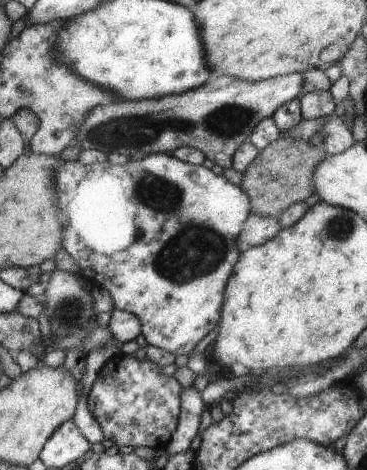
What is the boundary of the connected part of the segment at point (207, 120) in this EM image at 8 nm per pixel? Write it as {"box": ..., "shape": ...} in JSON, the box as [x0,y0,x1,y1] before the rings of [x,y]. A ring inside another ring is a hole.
{"box":[76,72,302,169],"shape":[[[292,72],[273,78],[266,78],[256,82],[249,82],[238,78],[213,75],[200,87],[185,91],[178,95],[167,95],[158,99],[126,100],[116,99],[107,105],[96,106],[84,120],[78,132],[76,143],[83,150],[102,150],[107,154],[115,151],[130,156],[136,151],[143,151],[146,155],[159,153],[174,153],[182,146],[197,147],[202,150],[206,159],[226,169],[232,166],[233,153],[242,142],[253,133],[253,127],[264,118],[270,118],[277,107],[290,99],[300,96],[302,74]]]}

